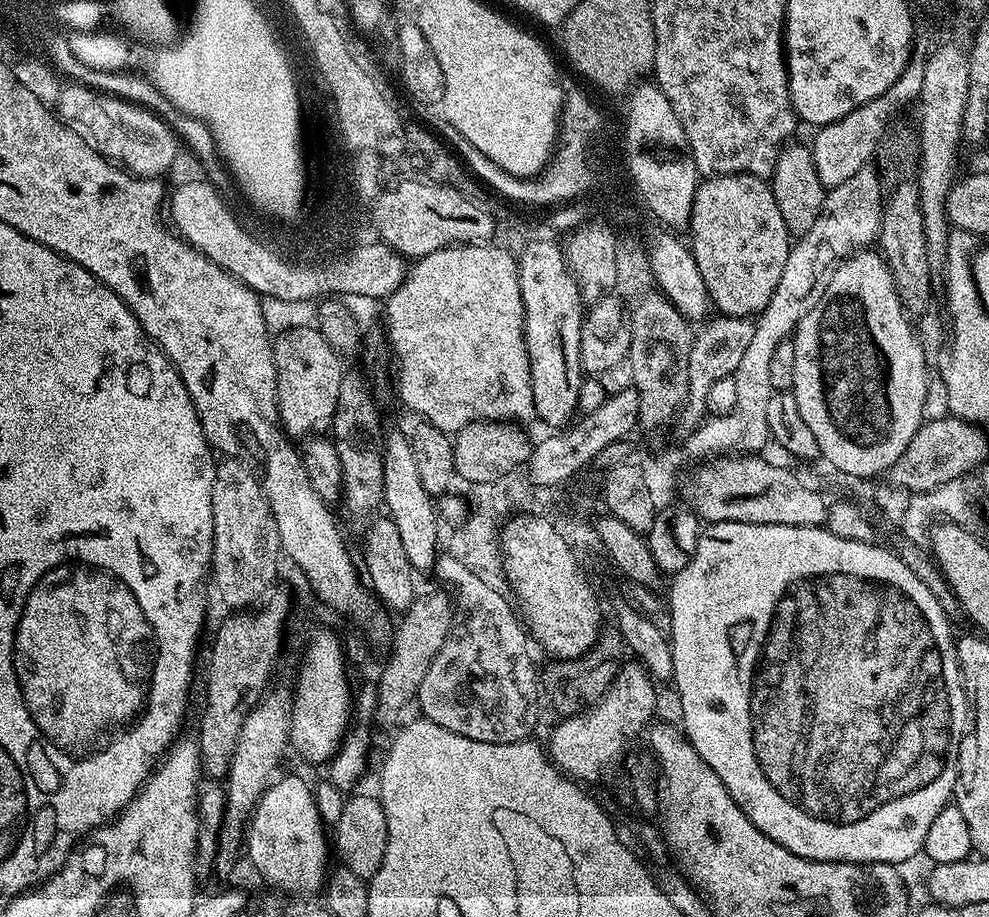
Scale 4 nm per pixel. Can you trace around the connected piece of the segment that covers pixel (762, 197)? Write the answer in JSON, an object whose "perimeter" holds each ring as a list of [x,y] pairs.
{"perimeter":[[[746,175],[714,176],[705,179],[694,194],[691,228],[690,250],[698,262],[702,282],[706,282],[711,307],[726,316],[752,318],[759,314],[770,302],[770,294],[774,294],[778,278],[782,278],[782,269],[786,266],[790,247],[790,234],[786,230],[786,222],[782,222],[778,202],[774,202],[769,181]]]}

